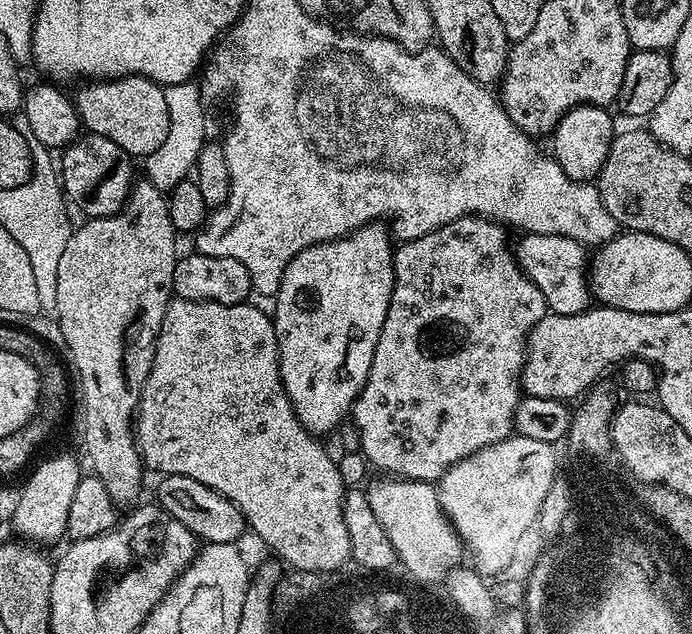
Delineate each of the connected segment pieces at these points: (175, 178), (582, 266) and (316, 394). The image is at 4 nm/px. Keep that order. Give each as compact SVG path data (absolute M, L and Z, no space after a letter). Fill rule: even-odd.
M195 81L169 84L164 88L166 108L170 115L170 131L166 134L166 142L158 146L153 154L144 158L145 179L158 187L162 194L172 191L178 182L187 179L195 169L198 154L206 143L206 124L204 122L204 106L202 94Z
M529 232L521 237L520 245L517 243L514 248L516 262L534 282L534 286L542 290L542 298L548 304L548 312L557 316L587 312L590 307L589 249L574 238L554 234Z
M373 222L363 224L362 227L354 229L347 236L337 236L334 240L327 240L321 244L315 244L309 248L304 248L294 259L286 266L282 274L280 289L276 291L274 303L276 303L276 312L272 316L272 325L278 338L280 354L280 377L284 383L286 394L294 406L296 416L302 422L302 426L308 432L313 434L332 434L337 431L343 420L351 413L352 405L355 404L366 378L370 374L370 362L374 362L374 350L378 346L378 338L382 334L382 326L386 322L386 314L390 306L390 298L394 290L394 266L392 258L394 255L394 240L390 235L389 229L383 223Z

